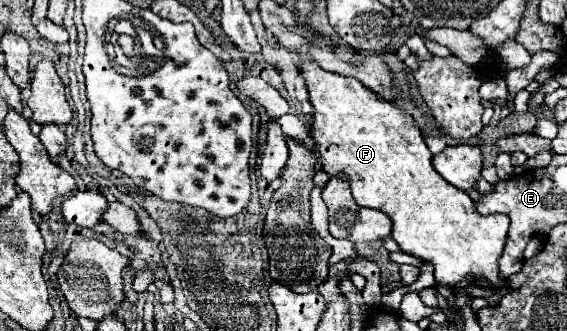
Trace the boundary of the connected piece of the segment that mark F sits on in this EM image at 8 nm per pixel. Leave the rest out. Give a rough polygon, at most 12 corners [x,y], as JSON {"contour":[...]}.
{"contour":[[301,55],[319,169],[437,283],[497,305],[509,217],[431,165],[413,117]]}

